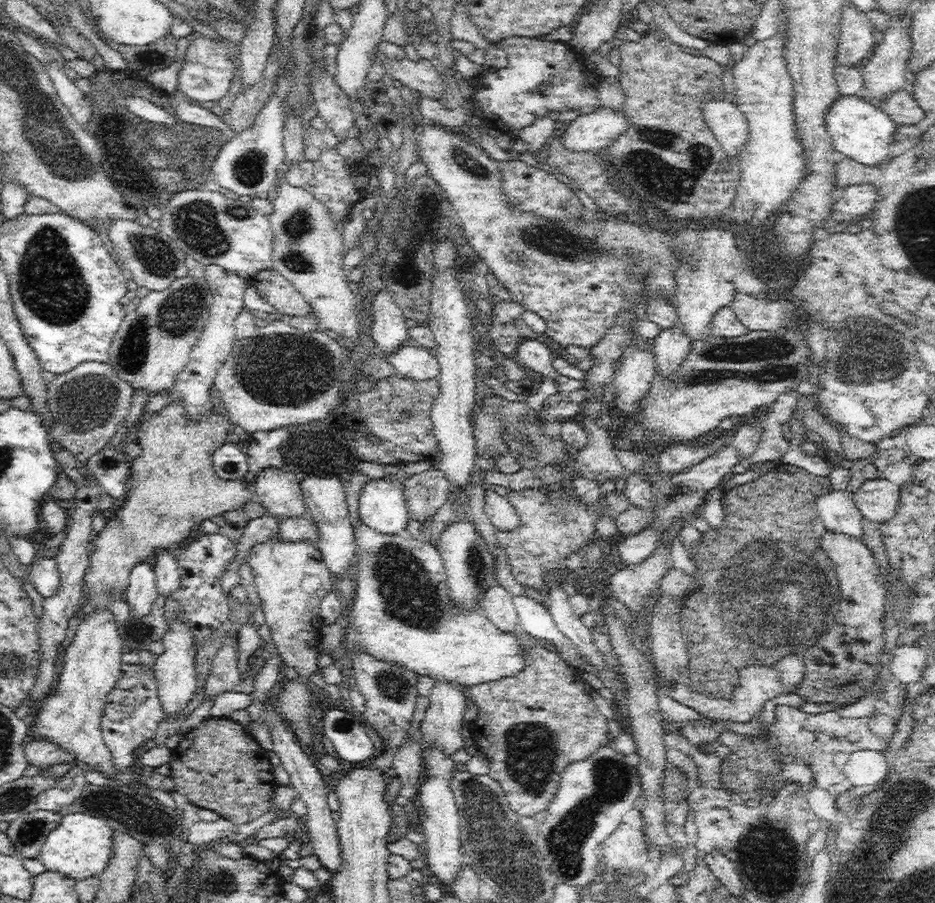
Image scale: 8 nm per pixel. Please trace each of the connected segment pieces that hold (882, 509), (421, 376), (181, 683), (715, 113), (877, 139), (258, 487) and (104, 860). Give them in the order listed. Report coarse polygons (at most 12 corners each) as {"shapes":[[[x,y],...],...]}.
{"shapes":[[[867,480],[853,493],[860,513],[883,523],[900,506],[901,486]],[[404,345],[386,357],[399,376],[430,380],[439,362],[424,346]],[[172,620],[153,672],[164,718],[179,713],[198,683],[194,633]],[[726,97],[701,104],[724,152],[740,157],[749,140],[744,113]],[[860,94],[839,96],[825,123],[834,148],[869,167],[899,126]],[[262,470],[252,490],[281,521],[308,515],[301,482]],[[85,812],[62,816],[38,860],[62,876],[100,876],[113,828]]]}

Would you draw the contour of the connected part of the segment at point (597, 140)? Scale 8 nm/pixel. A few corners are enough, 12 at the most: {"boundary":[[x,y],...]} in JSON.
{"boundary":[[600,106],[562,132],[574,152],[601,152],[624,135],[622,109]]}

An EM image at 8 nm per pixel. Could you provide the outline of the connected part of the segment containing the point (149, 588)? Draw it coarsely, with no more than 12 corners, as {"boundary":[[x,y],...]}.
{"boundary":[[152,566],[129,574],[124,596],[133,616],[147,616],[159,590]]}

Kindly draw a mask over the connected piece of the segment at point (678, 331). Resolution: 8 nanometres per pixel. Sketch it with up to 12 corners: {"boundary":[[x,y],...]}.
{"boundary":[[680,323],[652,344],[656,373],[669,379],[687,357],[690,338]]}

